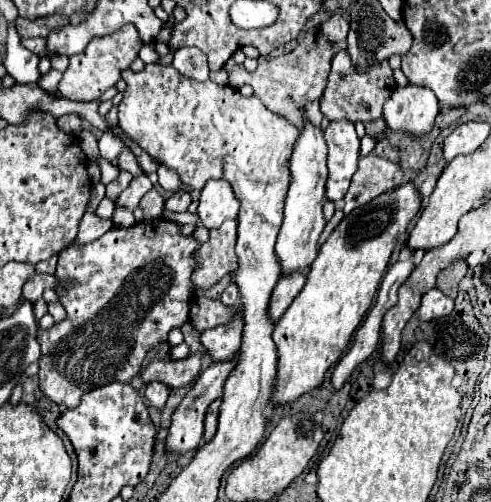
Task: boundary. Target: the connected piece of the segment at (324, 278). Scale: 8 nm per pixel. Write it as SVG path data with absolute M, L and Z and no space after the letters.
M406 182L352 210L322 244L308 272L306 286L274 328L272 338L278 348L278 380L276 396L272 396L274 404L292 402L320 386L326 370L342 358L354 330L372 306L396 240L408 232L410 222L420 212L420 204L422 198L418 188L414 182Z

